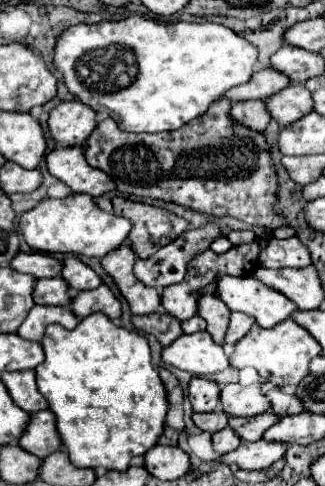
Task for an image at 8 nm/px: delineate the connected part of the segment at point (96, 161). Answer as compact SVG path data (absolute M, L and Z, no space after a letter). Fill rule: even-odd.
M220 99L210 109L172 133L124 133L112 117L98 123L88 137L86 161L108 173L116 189L136 197L156 197L214 217L230 215L252 227L278 229L286 219L276 213L278 175L264 133L236 125L228 117L230 99Z

